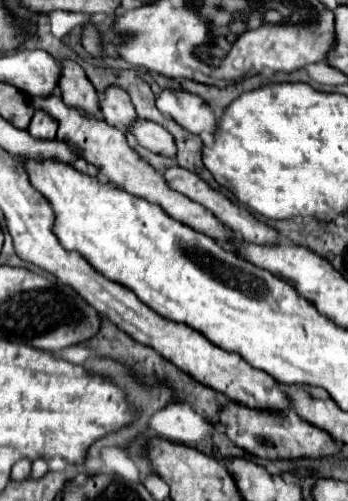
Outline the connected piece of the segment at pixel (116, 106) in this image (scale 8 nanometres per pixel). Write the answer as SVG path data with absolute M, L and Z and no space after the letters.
M107 88L105 100L101 102L101 116L105 118L107 124L123 130L127 136L131 136L129 128L135 124L135 120L139 120L131 104L131 98L127 96L125 90L119 88Z

